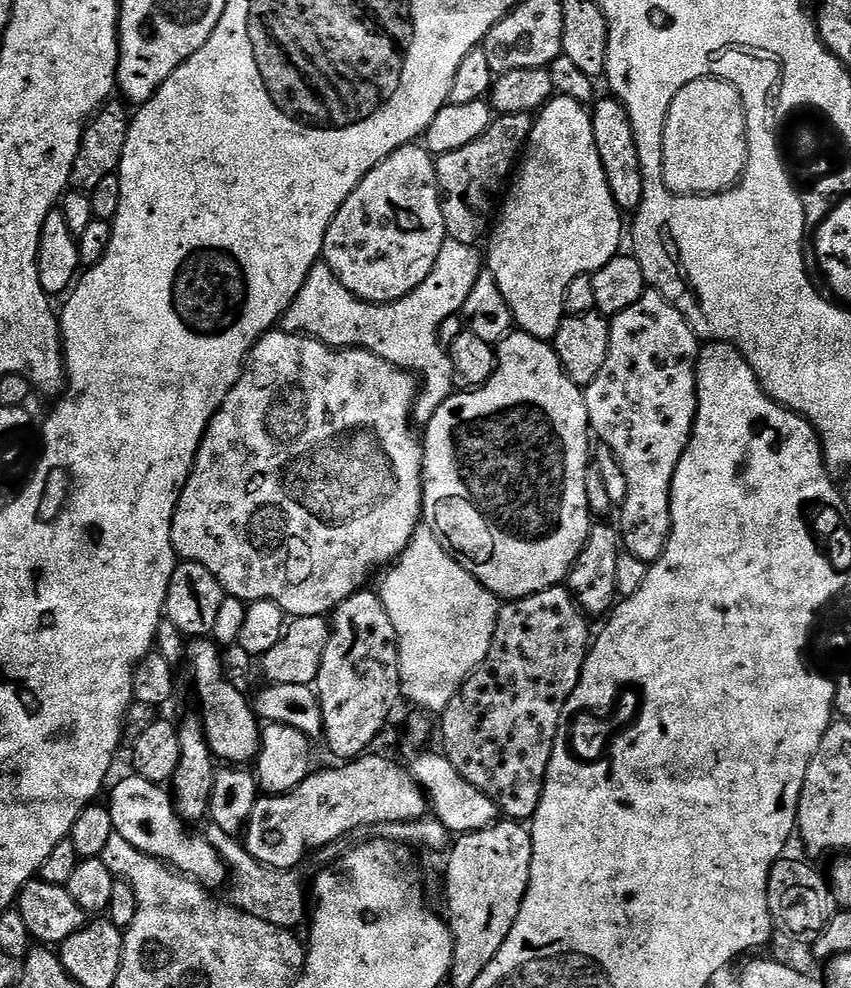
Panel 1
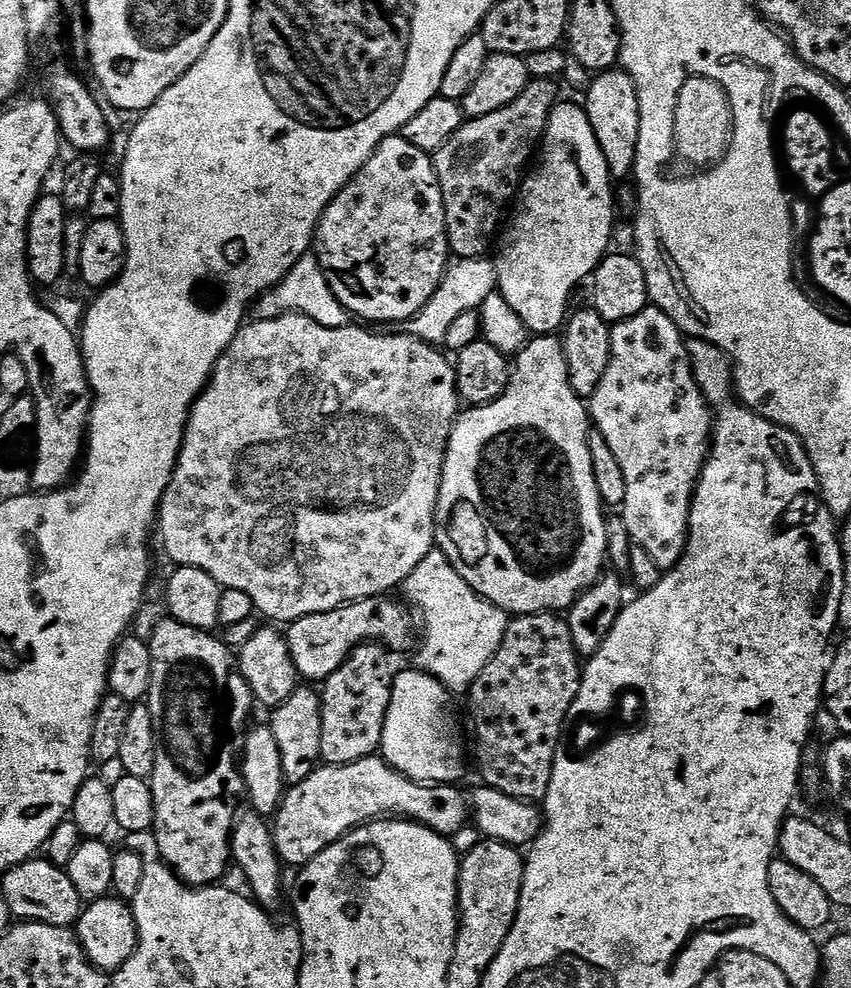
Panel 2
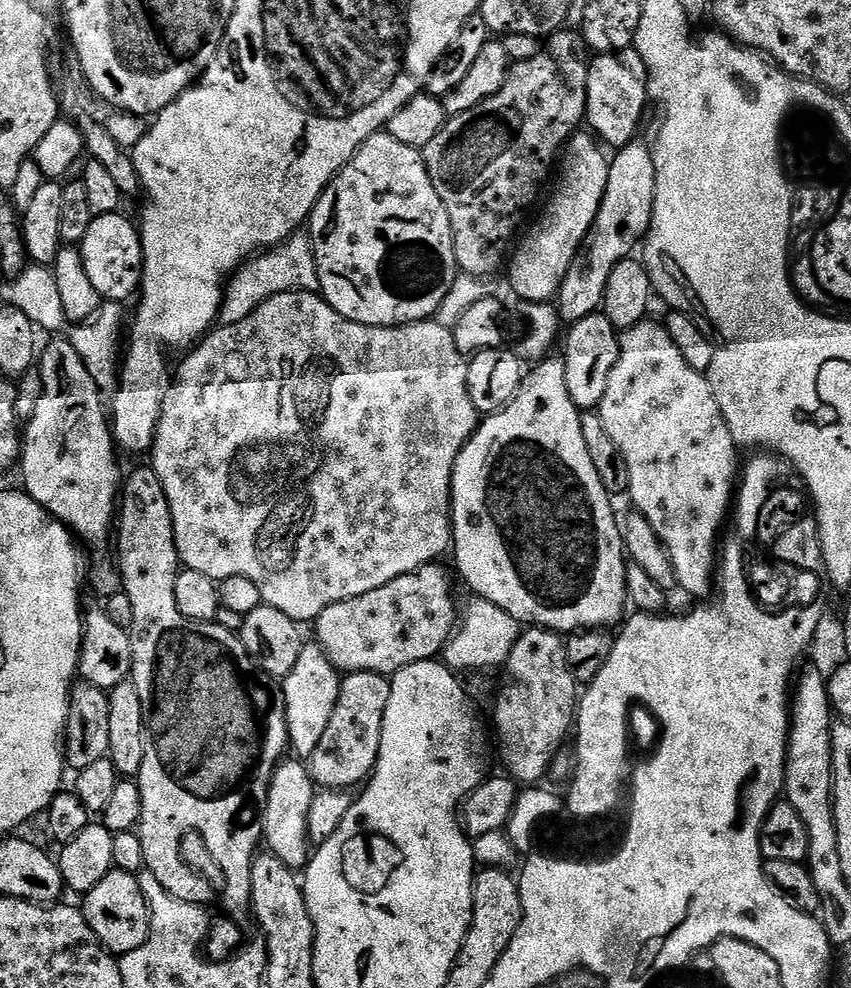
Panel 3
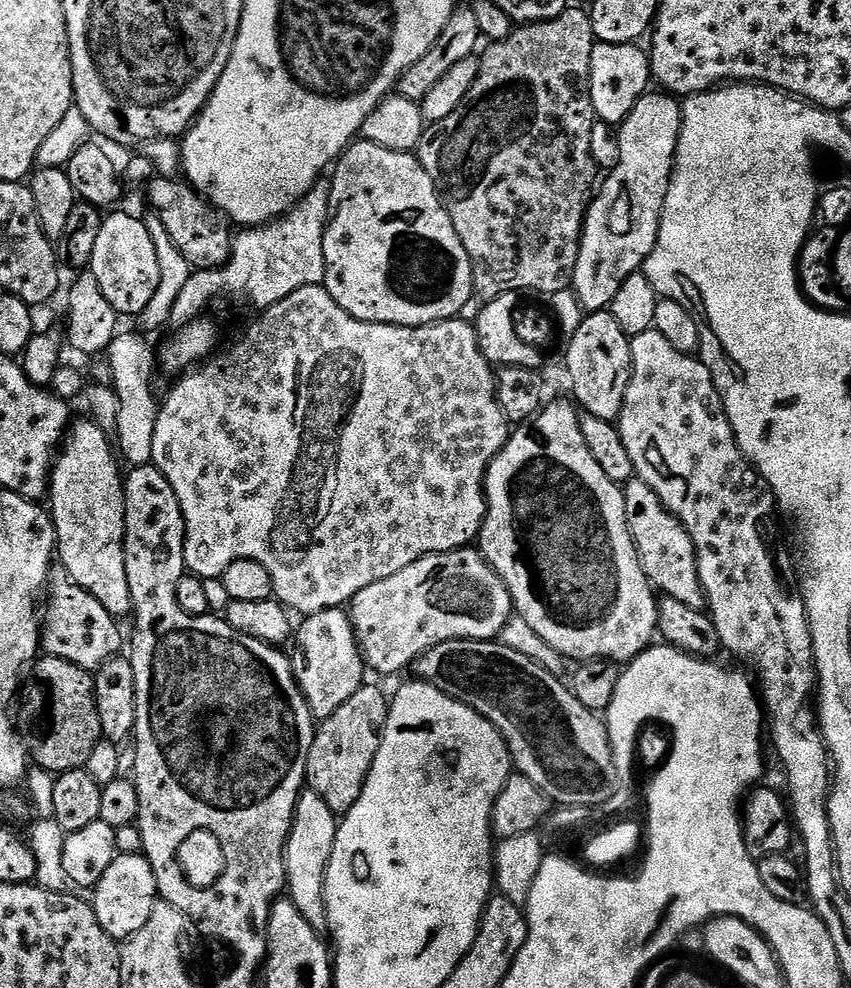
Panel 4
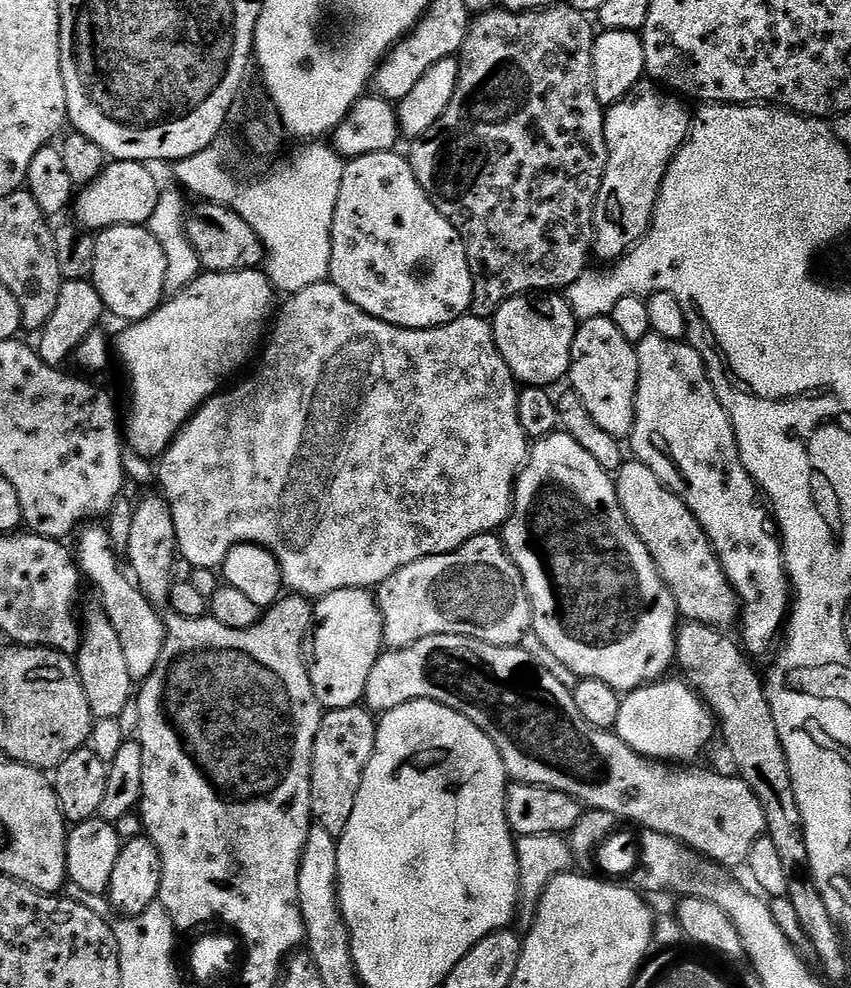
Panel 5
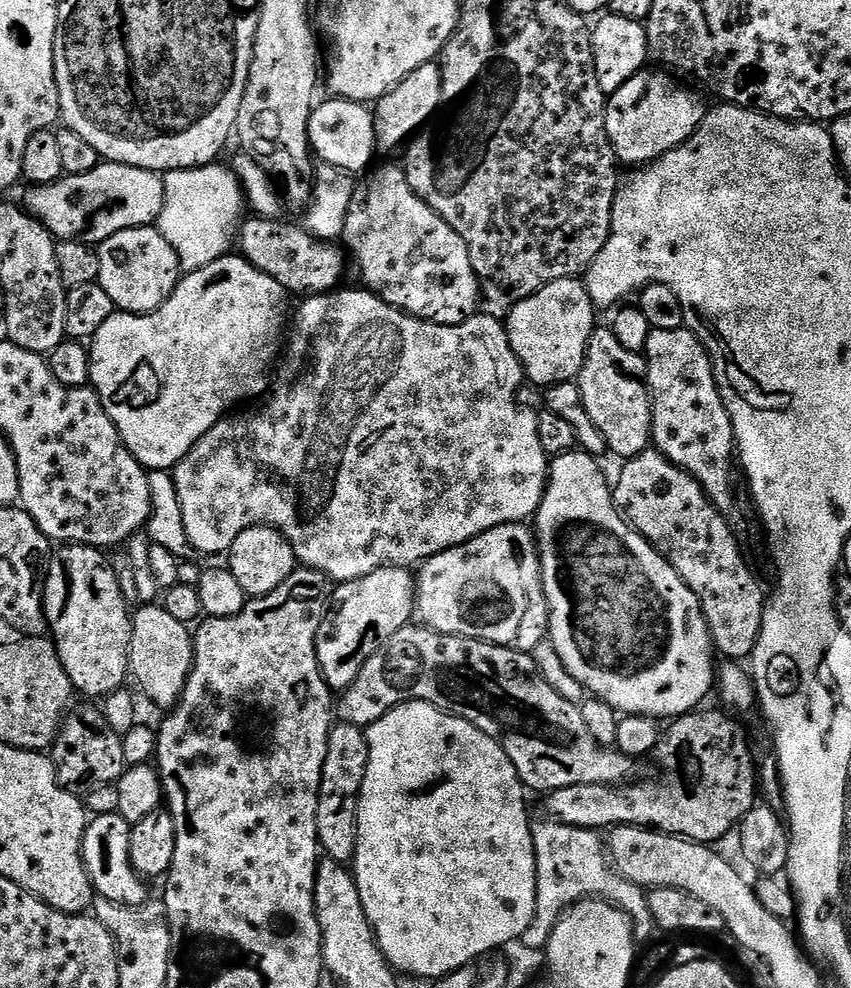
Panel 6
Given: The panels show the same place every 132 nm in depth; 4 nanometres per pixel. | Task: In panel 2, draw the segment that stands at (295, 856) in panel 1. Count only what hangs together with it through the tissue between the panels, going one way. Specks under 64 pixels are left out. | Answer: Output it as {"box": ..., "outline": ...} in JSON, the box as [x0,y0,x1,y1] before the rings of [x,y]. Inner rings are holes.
{"box":[271,754,470,866],"outline":[[[377,754],[349,764],[318,766],[305,780],[291,785],[271,821],[272,837],[285,865],[303,866],[347,832],[381,818],[413,820],[440,836],[451,838],[458,830],[469,827],[470,800],[456,784],[423,784],[421,780],[411,780]]]}

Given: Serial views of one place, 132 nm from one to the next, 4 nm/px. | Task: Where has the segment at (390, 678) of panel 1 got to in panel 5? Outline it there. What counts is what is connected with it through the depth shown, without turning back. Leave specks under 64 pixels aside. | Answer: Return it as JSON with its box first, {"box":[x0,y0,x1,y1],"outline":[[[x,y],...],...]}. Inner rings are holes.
{"box":[312,703,377,838],"outline":[[[363,703],[334,708],[321,715],[312,755],[312,818],[331,836],[339,838],[346,826],[350,826],[358,786],[362,786],[362,774],[366,774],[366,766],[374,754],[377,723],[377,717]]]}

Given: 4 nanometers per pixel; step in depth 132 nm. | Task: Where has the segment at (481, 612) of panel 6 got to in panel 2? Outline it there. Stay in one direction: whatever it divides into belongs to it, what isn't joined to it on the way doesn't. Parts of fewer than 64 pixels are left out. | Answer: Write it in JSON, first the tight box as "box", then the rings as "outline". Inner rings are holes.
{"box":[286,594,414,682],"outline":[[[388,594],[371,596],[352,604],[343,604],[329,612],[310,614],[306,618],[293,620],[287,625],[286,635],[297,673],[303,679],[304,676],[308,679],[305,681],[323,682],[330,674],[334,674],[334,670],[338,670],[338,666],[342,666],[342,662],[346,662],[353,648],[359,644],[382,642],[385,648],[396,654],[406,651],[408,647],[411,649],[414,644],[413,613],[403,603],[400,605],[398,601],[391,600],[392,598]]]}

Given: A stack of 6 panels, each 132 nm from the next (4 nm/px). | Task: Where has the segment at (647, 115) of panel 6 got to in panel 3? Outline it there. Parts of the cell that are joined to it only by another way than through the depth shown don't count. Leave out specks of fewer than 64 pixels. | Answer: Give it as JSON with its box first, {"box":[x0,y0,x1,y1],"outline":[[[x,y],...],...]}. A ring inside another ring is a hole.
{"box":[558,143,656,325],"outline":[[[640,143],[628,144],[611,157],[602,206],[594,218],[591,232],[584,239],[584,247],[574,258],[558,293],[558,311],[565,325],[582,322],[582,318],[597,315],[603,309],[606,282],[610,282],[614,266],[629,259],[635,248],[637,251],[652,225],[656,201],[656,163],[651,147]]]}

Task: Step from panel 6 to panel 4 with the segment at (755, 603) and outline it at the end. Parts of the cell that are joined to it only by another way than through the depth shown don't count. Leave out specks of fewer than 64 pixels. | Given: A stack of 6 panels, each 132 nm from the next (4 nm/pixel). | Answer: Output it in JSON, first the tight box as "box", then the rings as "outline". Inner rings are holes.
{"box":[623,478,706,609],"outline":[[[633,478],[623,485],[623,489],[626,526],[630,530],[630,538],[634,538],[642,570],[653,589],[670,598],[678,598],[678,602],[686,606],[703,609],[706,601],[698,578],[696,551],[686,526],[682,526],[680,519],[661,504],[658,494],[654,494],[644,480]]]}

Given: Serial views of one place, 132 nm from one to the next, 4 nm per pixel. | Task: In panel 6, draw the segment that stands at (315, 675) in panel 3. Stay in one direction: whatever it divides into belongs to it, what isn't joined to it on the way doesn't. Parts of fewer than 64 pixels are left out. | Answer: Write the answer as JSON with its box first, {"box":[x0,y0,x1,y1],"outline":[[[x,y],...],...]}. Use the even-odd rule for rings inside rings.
{"box":[316,568,416,694],"outline":[[[379,568],[357,580],[341,583],[330,597],[330,607],[324,613],[324,621],[318,626],[316,653],[320,673],[333,693],[339,694],[358,678],[358,670],[398,630],[409,627],[416,610],[416,576],[408,568]]]}

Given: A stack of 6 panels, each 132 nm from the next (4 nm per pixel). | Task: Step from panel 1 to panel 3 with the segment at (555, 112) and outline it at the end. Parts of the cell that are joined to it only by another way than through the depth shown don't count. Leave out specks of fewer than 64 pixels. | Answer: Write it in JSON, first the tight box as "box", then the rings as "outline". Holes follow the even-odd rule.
{"box":[508,130,610,304],"outline":[[[584,130],[577,132],[568,141],[558,168],[556,193],[549,198],[548,205],[547,200],[543,205],[544,213],[541,214],[536,229],[529,234],[528,240],[521,239],[510,256],[508,276],[512,279],[513,290],[524,302],[546,304],[557,299],[562,282],[574,258],[584,247],[584,239],[592,230],[592,223],[606,194],[610,160],[607,155],[604,157],[603,151],[605,149],[598,143],[597,137]]]}

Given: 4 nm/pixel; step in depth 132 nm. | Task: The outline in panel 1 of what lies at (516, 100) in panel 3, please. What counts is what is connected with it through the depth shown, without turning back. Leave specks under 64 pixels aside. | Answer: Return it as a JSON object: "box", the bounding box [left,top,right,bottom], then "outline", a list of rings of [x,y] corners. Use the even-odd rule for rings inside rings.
{"box":[435,114,532,246],"outline":[[[529,114],[497,115],[482,138],[474,138],[474,142],[470,142],[470,146],[462,146],[462,150],[450,150],[450,154],[435,157],[436,184],[440,187],[447,239],[476,246],[481,243],[480,239],[483,241],[489,235],[498,201],[532,133],[532,121]]]}

